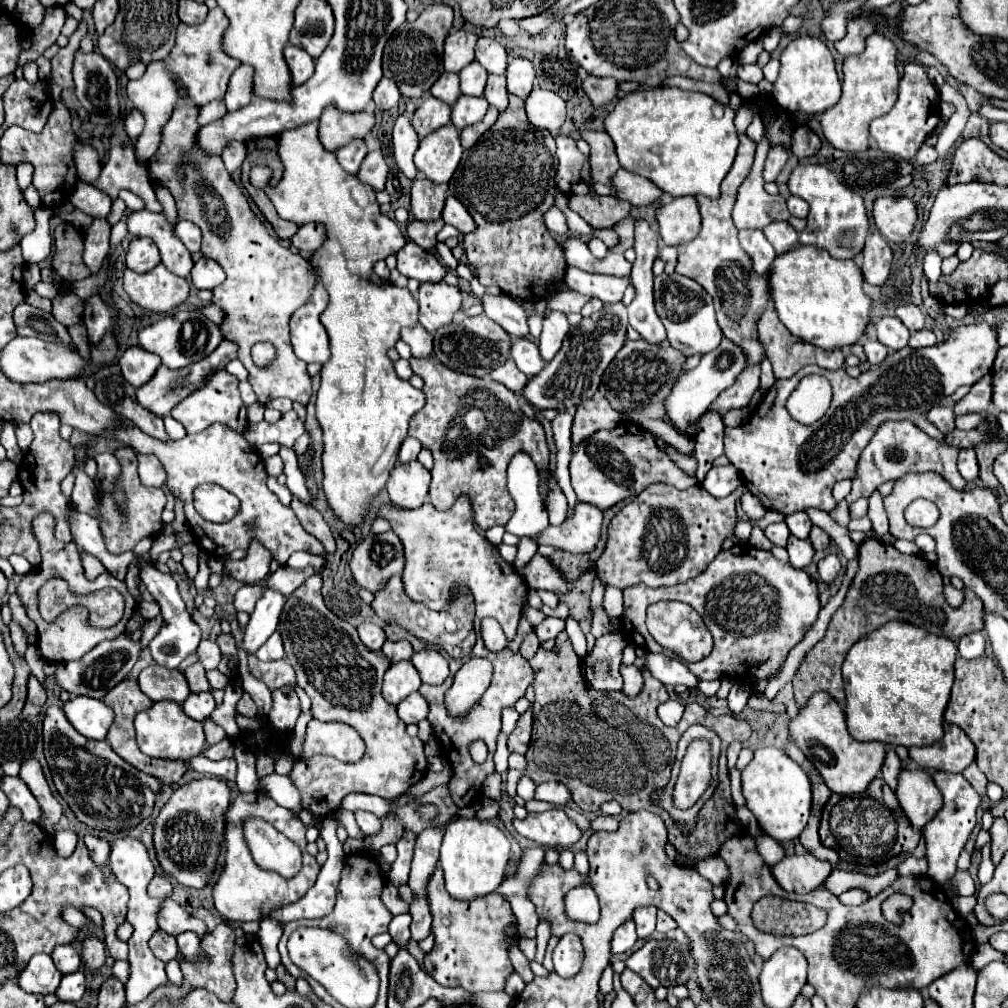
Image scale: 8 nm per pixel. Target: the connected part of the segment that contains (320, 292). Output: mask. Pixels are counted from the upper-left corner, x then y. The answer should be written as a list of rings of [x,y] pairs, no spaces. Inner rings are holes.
[[[315,284],[309,300],[293,312],[291,326],[291,344],[295,354],[303,362],[319,362],[325,364],[331,356],[329,352],[329,336],[319,322],[321,312],[329,304],[329,294],[323,284]]]

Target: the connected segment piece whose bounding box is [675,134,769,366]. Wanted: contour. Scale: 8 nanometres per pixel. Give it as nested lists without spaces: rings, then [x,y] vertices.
[[[741,134],[741,144],[737,150],[733,168],[729,170],[729,176],[725,176],[725,184],[721,184],[721,196],[717,200],[697,196],[701,218],[703,218],[703,228],[695,240],[679,246],[679,262],[675,268],[677,274],[697,280],[707,290],[707,294],[713,298],[717,322],[721,324],[723,336],[727,336],[729,340],[745,348],[748,366],[760,364],[765,356],[763,344],[757,338],[757,320],[767,308],[769,284],[765,276],[753,270],[749,254],[741,248],[737,240],[737,228],[731,218],[731,210],[737,200],[737,190],[751,170],[753,156],[755,156],[755,142],[747,134]]]

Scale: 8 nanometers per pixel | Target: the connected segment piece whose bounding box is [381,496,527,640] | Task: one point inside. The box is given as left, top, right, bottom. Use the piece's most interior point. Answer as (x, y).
(442, 548)

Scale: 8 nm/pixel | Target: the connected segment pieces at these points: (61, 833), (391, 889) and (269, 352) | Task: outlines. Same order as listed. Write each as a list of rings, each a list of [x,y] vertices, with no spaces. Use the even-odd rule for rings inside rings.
[[[57,830],[55,832],[55,848],[59,856],[69,856],[69,852],[75,850],[77,834],[71,830]]]
[[[387,882],[387,884],[385,884],[383,894],[381,894],[381,900],[383,900],[383,904],[385,904],[393,914],[409,912],[409,904],[407,904],[407,902],[403,902],[403,900],[399,898],[399,890],[397,890],[397,886],[393,886],[391,882]]]
[[[257,342],[253,346],[253,362],[259,368],[267,368],[271,366],[271,362],[275,360],[275,346],[269,342]]]

